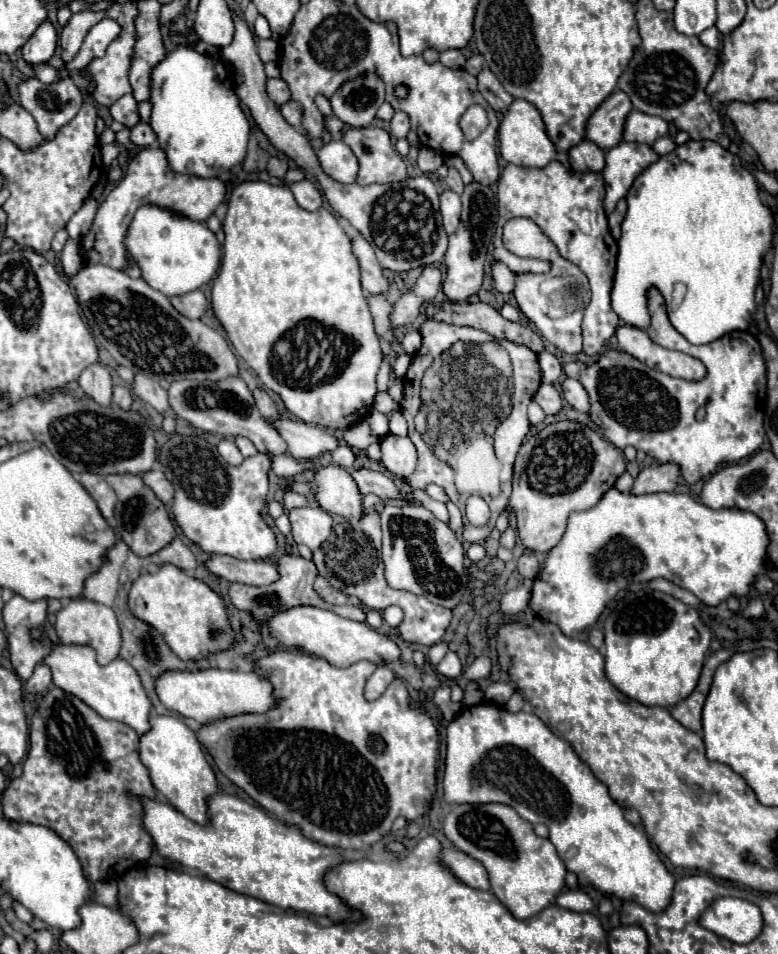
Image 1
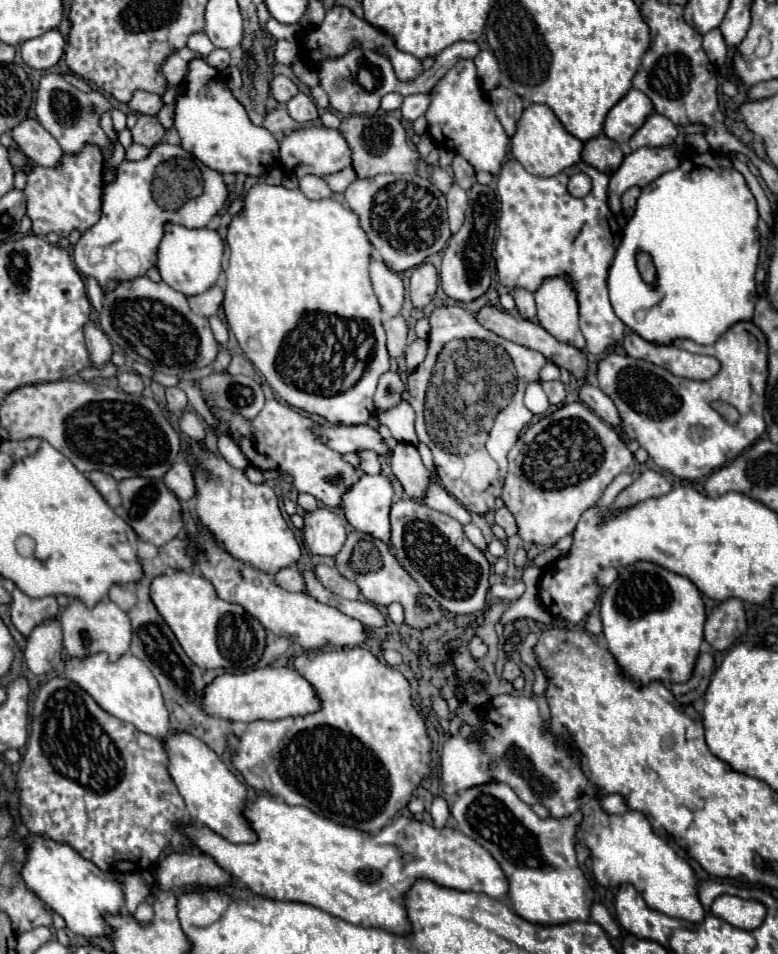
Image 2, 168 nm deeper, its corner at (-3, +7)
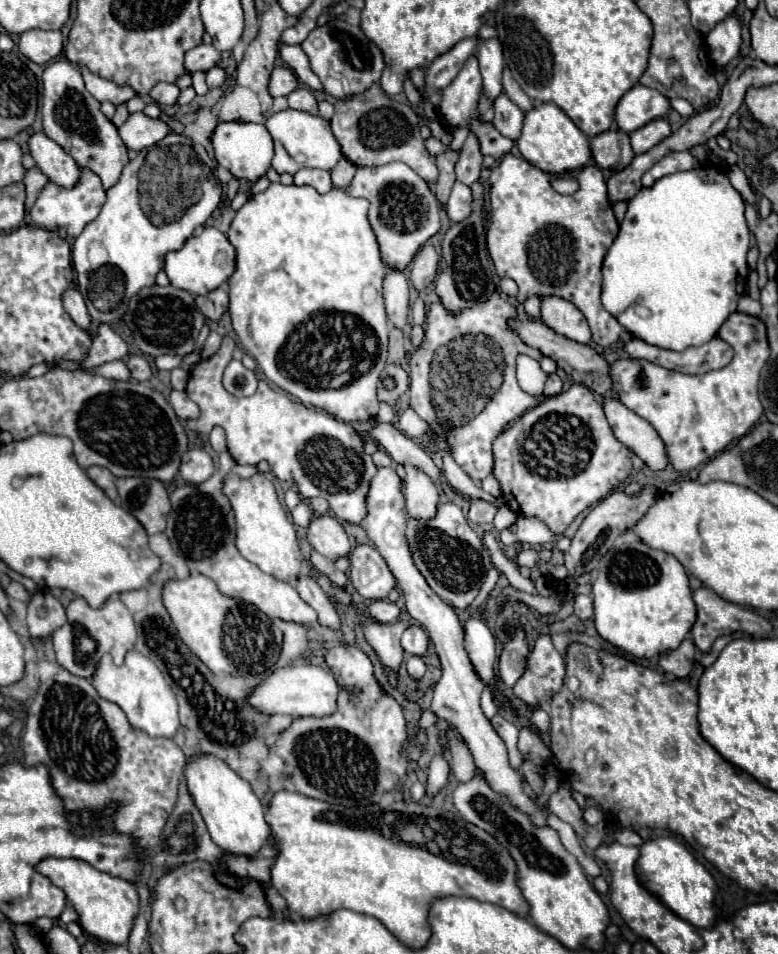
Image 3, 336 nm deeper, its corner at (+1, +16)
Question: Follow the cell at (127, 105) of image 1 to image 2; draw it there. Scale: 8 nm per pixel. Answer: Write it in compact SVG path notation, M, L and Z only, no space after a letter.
M139 91L135 93L135 97L129 101L129 107L141 115L157 115L159 109L163 107L161 95L155 93L147 93L147 91Z

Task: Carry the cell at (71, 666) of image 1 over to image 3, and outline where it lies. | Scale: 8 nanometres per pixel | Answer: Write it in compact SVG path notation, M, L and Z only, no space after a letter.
M135 650L127 652L125 662L121 666L115 666L109 654L103 656L103 660L99 660L99 664L95 666L95 676L91 676L91 684L95 686L99 696L117 704L127 714L129 724L133 728L139 728L149 736L165 738L173 738L175 732L179 730L177 700L159 668L153 664L153 660L149 660L141 652Z

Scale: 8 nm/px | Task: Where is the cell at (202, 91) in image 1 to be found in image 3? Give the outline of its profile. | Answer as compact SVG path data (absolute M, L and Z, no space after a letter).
M219 122L211 134L211 144L215 150L215 160L219 166L227 168L235 178L255 182L271 166L273 140L263 124L253 122Z

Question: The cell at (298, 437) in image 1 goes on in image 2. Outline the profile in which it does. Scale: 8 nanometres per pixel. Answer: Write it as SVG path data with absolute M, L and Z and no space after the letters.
M331 425L331 427L319 427L319 437L331 445L331 449L339 453L353 453L361 449L375 451L377 455L391 455L391 447L385 443L385 439L379 435L375 427L369 425Z

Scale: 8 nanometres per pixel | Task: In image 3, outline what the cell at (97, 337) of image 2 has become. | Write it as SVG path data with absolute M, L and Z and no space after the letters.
M67 290L63 294L63 306L67 310L67 314L71 316L71 320L83 328L85 332L89 332L89 326L91 326L91 316L87 312L87 306L79 294L79 290Z

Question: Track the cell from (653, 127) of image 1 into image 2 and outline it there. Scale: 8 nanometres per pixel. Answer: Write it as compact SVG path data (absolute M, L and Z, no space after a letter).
M653 113L645 125L631 137L629 147L631 151L641 147L671 147L677 139L677 127L667 121L667 117Z

